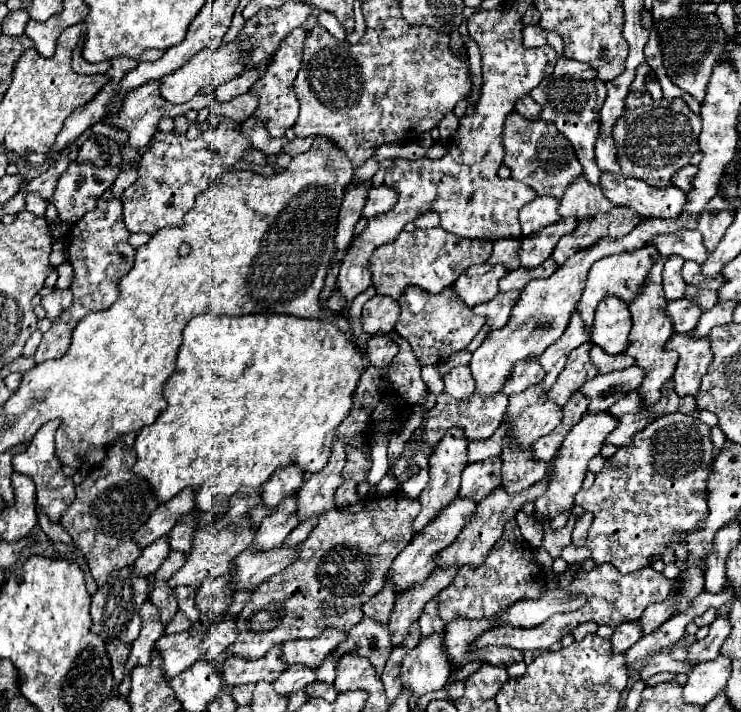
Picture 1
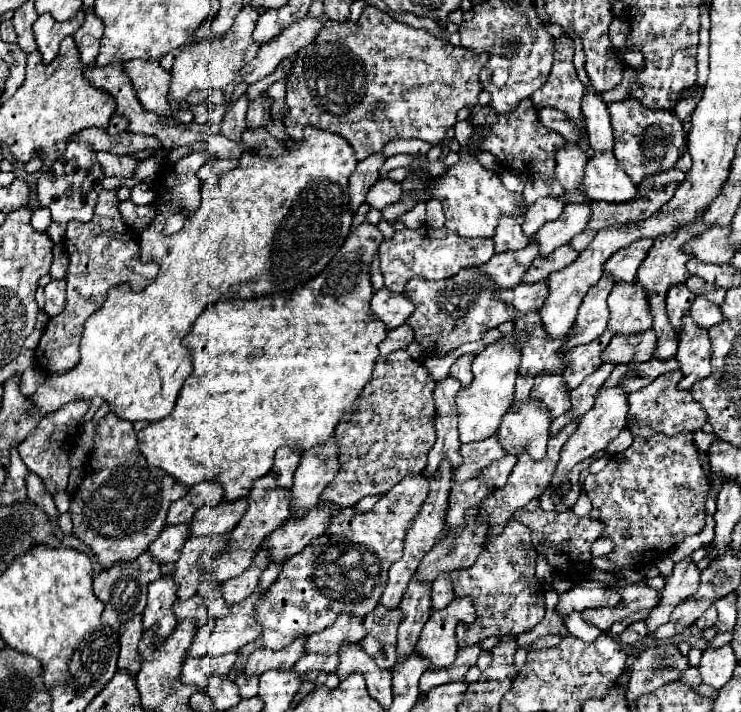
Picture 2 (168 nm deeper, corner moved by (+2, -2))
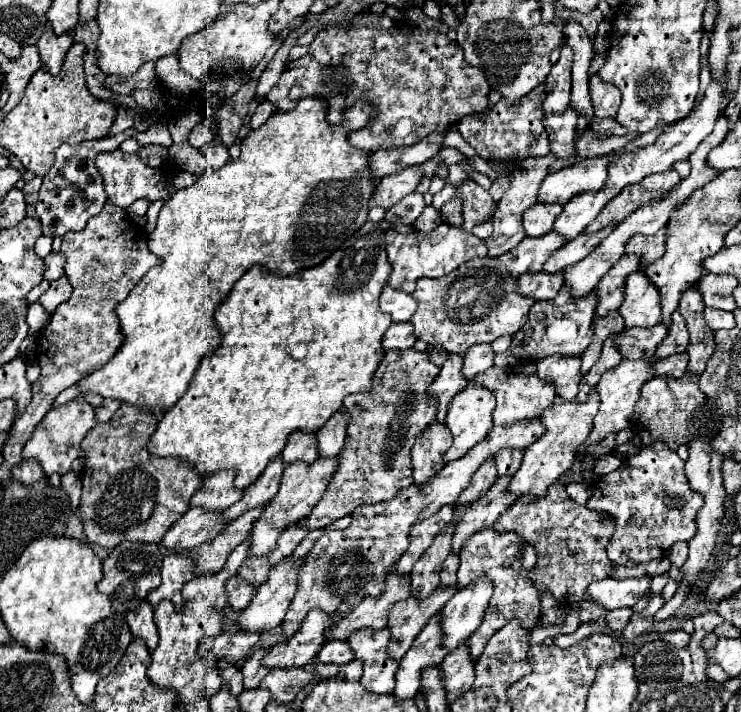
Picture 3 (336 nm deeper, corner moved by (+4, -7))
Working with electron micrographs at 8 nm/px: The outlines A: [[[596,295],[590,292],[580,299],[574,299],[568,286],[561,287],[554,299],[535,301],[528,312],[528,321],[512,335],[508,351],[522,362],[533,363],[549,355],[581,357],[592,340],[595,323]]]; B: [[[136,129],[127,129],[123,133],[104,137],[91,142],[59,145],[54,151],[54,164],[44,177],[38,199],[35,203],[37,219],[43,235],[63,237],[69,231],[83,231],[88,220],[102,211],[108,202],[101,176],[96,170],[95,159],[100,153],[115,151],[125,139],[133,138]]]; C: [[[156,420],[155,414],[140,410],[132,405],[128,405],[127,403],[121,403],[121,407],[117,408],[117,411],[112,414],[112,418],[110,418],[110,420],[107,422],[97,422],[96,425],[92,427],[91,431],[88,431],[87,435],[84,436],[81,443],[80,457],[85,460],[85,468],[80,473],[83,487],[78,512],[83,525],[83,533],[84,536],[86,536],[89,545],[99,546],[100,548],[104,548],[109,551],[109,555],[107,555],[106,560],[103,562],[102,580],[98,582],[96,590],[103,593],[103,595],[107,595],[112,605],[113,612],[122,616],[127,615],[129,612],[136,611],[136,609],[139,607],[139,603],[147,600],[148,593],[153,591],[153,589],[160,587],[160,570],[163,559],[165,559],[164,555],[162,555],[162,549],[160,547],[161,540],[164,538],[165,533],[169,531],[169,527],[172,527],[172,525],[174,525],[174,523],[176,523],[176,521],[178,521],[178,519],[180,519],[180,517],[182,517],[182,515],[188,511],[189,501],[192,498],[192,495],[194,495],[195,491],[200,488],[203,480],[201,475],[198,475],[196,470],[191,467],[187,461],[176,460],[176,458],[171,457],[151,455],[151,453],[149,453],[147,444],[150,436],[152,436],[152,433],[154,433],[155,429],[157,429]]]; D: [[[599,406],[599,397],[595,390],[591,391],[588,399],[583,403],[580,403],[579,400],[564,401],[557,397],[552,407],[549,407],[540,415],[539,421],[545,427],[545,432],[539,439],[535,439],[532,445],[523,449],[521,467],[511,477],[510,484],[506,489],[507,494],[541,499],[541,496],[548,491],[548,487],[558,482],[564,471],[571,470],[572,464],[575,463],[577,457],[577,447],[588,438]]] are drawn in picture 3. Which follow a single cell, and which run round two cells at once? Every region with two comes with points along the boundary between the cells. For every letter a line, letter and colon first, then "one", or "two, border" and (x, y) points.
A: one
B: one
C: two, border (159, 544), (124, 540), (109, 552)
D: one

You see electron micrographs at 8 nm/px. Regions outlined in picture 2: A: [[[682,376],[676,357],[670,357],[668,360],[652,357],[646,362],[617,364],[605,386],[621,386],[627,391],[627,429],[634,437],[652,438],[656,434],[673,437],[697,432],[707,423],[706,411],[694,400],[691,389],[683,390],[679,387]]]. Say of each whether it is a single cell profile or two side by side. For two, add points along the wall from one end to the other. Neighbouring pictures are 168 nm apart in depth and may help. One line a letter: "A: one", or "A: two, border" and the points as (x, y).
A: two, border (678, 369), (661, 373), (648, 385), (639, 387), (628, 394)

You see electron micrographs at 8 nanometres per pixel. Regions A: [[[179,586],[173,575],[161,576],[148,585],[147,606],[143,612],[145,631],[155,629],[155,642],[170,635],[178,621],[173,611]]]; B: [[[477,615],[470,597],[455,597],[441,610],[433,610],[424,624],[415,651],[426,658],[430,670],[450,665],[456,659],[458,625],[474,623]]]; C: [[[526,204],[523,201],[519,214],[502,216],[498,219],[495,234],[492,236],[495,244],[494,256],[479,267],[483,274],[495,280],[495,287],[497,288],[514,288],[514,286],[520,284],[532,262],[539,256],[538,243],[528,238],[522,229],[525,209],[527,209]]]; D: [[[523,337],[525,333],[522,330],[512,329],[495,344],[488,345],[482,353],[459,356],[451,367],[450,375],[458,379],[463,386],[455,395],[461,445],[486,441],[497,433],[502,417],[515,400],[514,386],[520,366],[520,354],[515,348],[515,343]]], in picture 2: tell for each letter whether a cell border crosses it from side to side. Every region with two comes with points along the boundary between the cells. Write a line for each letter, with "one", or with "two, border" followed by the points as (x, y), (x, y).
A: one
B: one
C: two, border (531, 239), (520, 249), (495, 253)
D: two, border (475, 355), (471, 364), (471, 381), (463, 387)

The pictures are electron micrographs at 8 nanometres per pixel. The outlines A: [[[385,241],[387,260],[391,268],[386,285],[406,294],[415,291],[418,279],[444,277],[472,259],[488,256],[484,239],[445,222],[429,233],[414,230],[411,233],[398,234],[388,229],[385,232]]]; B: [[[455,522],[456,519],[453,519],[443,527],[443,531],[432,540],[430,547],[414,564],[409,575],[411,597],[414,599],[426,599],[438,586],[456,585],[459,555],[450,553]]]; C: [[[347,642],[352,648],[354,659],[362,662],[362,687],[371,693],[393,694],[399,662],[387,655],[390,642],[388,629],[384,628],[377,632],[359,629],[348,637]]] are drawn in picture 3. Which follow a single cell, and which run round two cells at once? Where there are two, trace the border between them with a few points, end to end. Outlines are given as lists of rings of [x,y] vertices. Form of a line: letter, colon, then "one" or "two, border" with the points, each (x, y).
A: one
B: two, border (450, 553), (443, 561), (439, 571), (439, 585)
C: one

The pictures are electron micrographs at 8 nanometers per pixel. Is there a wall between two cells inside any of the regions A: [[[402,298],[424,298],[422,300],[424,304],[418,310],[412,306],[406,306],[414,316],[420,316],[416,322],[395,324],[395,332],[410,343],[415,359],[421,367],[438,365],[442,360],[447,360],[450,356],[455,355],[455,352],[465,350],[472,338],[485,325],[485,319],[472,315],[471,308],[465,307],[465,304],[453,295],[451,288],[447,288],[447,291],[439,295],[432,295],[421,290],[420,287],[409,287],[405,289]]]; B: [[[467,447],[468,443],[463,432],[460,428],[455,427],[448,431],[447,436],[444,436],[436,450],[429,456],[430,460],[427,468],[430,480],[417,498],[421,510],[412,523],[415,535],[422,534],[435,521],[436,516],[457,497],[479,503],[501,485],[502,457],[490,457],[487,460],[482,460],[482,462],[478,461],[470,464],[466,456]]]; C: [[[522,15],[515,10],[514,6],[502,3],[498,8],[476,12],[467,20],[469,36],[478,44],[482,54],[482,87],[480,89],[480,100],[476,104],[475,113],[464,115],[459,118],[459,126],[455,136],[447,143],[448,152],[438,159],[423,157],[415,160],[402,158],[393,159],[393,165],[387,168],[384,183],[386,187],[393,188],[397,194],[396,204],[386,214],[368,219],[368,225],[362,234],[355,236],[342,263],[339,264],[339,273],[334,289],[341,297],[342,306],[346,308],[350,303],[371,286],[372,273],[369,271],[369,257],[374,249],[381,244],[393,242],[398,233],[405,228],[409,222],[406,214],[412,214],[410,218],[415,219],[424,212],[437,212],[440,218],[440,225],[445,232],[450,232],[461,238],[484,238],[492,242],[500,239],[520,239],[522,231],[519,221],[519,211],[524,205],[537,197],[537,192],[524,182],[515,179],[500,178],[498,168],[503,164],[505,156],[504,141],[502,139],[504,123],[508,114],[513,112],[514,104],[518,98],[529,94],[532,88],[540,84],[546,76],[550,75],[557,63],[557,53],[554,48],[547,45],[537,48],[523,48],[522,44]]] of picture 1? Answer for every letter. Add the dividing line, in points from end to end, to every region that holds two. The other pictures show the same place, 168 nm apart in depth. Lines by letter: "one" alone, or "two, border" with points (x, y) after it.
A: one
B: two, border (468, 464), (460, 473), (459, 488), (456, 492), (457, 496)
C: one

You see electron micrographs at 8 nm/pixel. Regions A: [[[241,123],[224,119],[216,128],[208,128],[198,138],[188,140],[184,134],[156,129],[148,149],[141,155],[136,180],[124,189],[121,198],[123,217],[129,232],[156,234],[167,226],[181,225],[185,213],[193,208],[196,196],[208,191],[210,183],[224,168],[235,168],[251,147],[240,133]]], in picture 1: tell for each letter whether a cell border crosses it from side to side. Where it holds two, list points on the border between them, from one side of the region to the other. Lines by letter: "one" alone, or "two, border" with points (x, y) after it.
A: one

